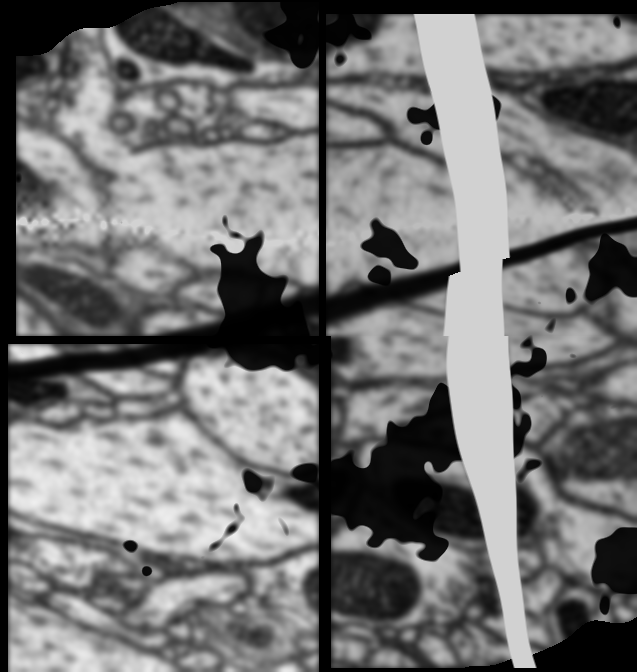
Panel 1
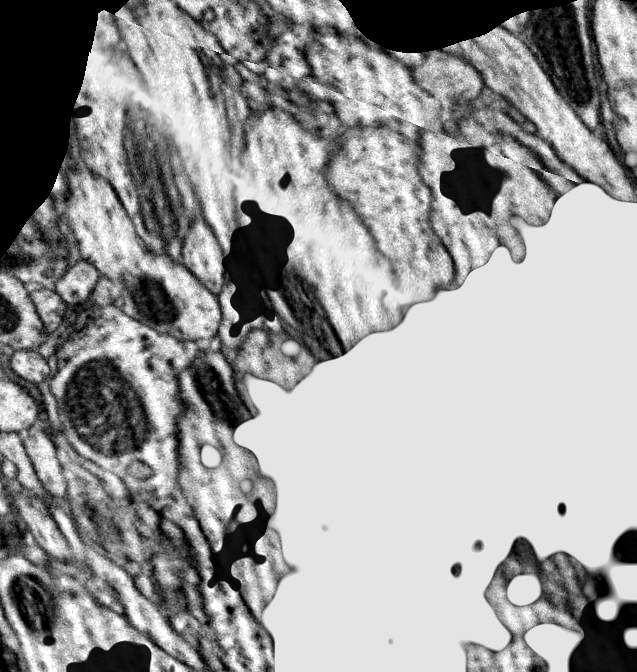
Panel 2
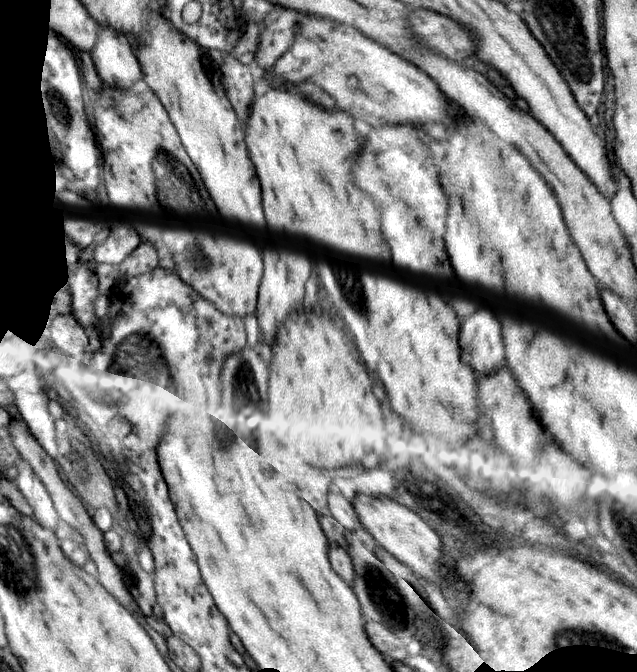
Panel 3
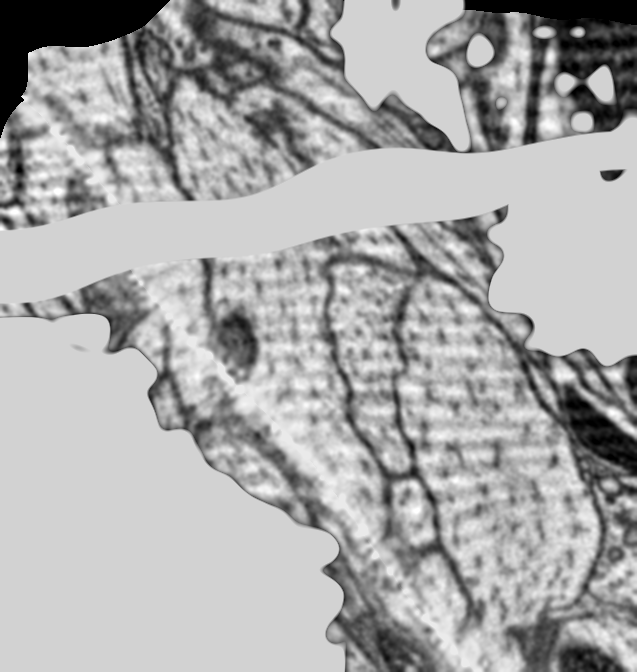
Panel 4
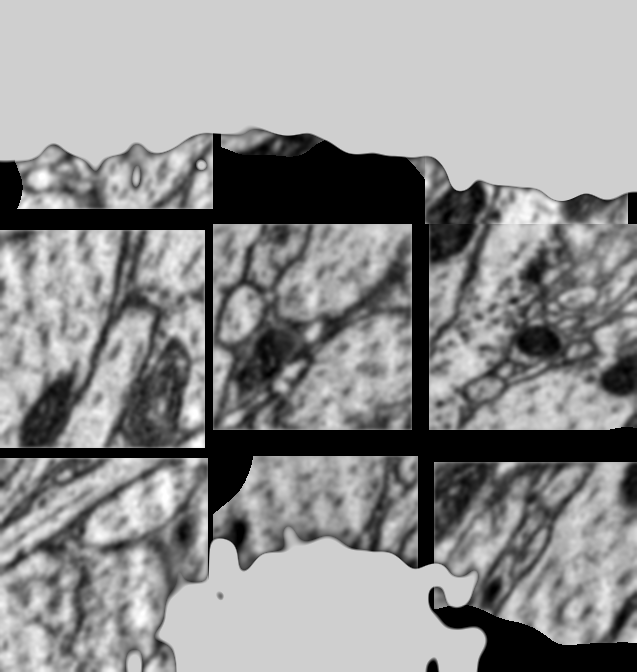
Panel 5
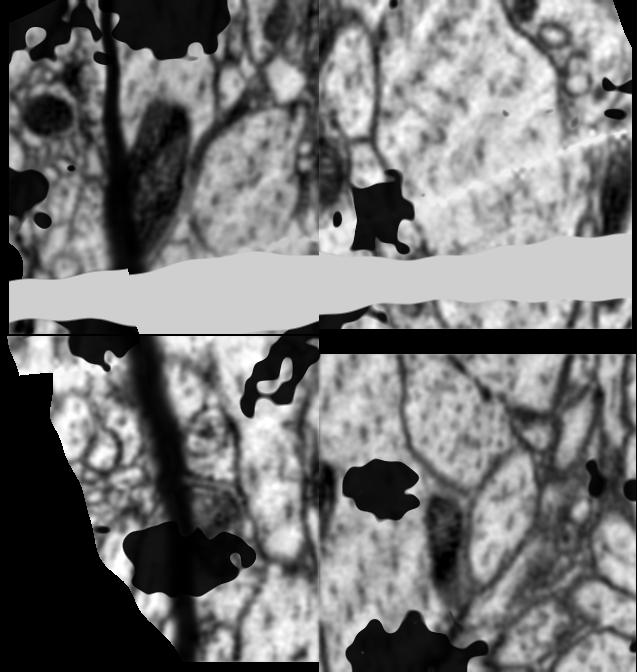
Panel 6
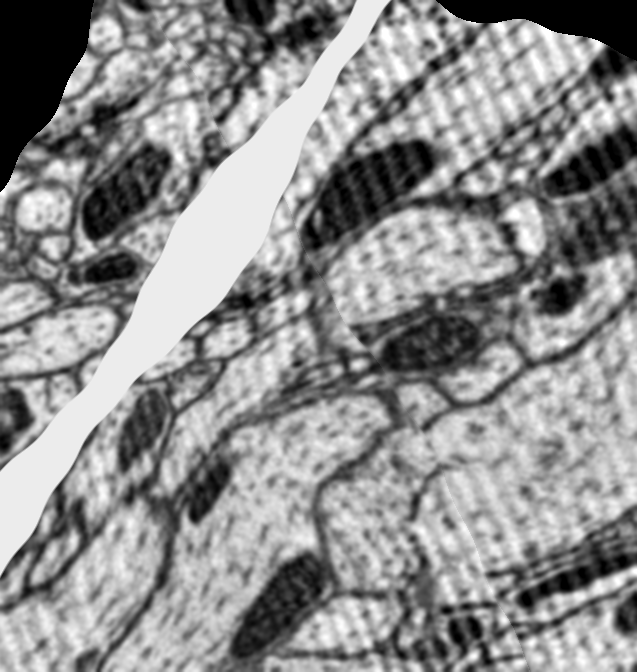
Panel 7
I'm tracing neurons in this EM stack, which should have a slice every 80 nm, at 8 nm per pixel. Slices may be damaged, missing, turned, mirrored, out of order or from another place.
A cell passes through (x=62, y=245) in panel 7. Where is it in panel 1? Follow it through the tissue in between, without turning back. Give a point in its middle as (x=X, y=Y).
(x=436, y=650)

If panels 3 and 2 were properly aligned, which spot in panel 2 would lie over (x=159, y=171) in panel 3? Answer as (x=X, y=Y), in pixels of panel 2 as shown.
(x=133, y=145)

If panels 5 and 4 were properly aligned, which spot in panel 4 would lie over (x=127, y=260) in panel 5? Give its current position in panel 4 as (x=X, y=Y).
(x=158, y=130)

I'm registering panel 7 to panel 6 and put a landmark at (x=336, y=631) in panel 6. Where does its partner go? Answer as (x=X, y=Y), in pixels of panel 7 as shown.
(x=152, y=611)

